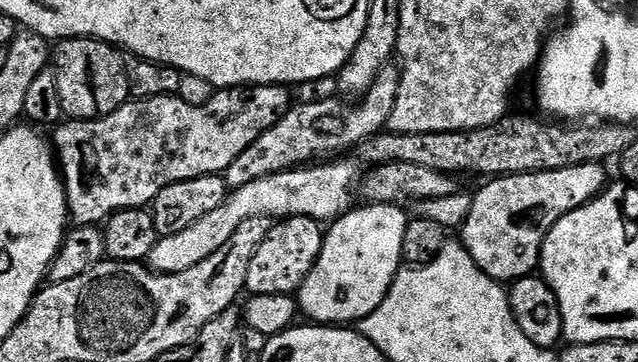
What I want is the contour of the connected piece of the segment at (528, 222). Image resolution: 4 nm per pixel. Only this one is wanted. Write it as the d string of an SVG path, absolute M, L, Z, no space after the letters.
M604 163L571 166L563 170L550 172L520 172L518 176L499 176L490 179L478 192L472 193L473 205L471 214L466 218L465 225L459 230L460 243L471 254L471 258L492 280L512 282L532 276L538 271L541 262L541 251L545 245L547 234L569 212L581 208L601 195L607 187Z

